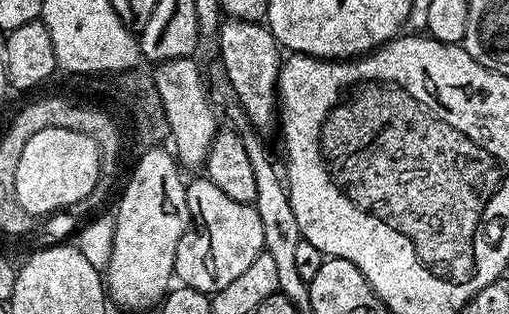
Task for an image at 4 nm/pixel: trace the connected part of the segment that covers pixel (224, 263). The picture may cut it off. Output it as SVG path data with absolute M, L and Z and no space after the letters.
M199 176L196 182L187 182L187 203L191 213L191 221L187 223L187 230L181 236L181 244L177 244L175 257L175 278L182 285L200 290L202 294L216 294L218 290L229 288L259 254L264 253L261 216L256 212L254 205L249 202L238 202L233 196L225 196L217 184L213 184L206 176Z

